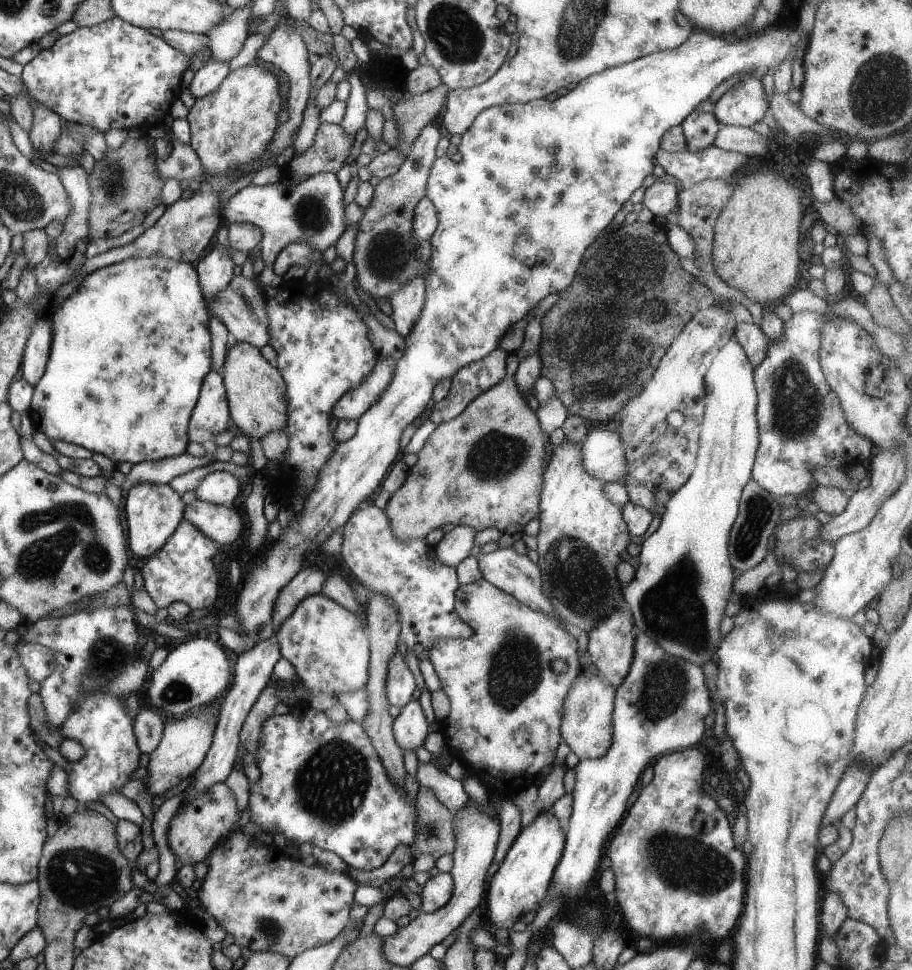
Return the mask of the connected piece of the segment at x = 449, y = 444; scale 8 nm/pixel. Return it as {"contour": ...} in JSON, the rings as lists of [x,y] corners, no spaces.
{"contour":[[[506,374],[497,384],[478,394],[455,418],[438,424],[433,432],[427,436],[421,450],[417,453],[416,463],[408,469],[405,481],[390,496],[382,510],[389,519],[393,536],[407,543],[415,539],[423,539],[428,532],[440,528],[443,524],[465,525],[472,528],[475,533],[489,527],[497,529],[500,533],[512,525],[521,529],[524,528],[529,520],[537,518],[539,512],[538,502],[542,487],[542,474],[546,465],[545,445],[550,442],[548,436],[541,430],[536,413],[527,406],[522,394],[518,391],[513,376]]]}

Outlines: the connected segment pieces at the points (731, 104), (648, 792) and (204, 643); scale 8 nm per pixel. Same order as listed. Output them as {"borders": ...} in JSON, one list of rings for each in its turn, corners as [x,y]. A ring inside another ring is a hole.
{"borders":[[[[747,75],[719,97],[713,116],[721,125],[751,127],[763,118],[767,109],[768,101],[760,79]]],[[[697,748],[677,749],[670,751],[669,754],[660,756],[655,759],[652,764],[652,777],[649,784],[641,790],[641,794],[637,796],[634,804],[627,808],[624,812],[624,817],[614,829],[614,833],[610,835],[610,838],[605,846],[604,860],[605,865],[609,866],[614,874],[614,892],[617,901],[617,906],[621,908],[621,914],[623,914],[625,922],[629,925],[629,928],[633,932],[637,932],[642,938],[649,938],[652,942],[661,944],[676,943],[679,939],[685,937],[692,937],[693,933],[698,930],[702,930],[706,937],[710,938],[710,942],[721,942],[721,940],[731,933],[735,926],[738,924],[738,918],[744,905],[745,885],[746,885],[746,857],[741,854],[741,850],[735,848],[733,844],[733,834],[731,833],[731,826],[727,821],[726,813],[717,806],[717,803],[702,789],[703,782],[703,754],[699,752]],[[695,814],[706,814],[705,820],[707,820],[706,826],[712,826],[712,818],[715,818],[715,826],[711,827],[711,830],[693,830],[691,827],[691,820]]],[[[198,637],[182,641],[175,648],[169,648],[163,662],[152,671],[147,698],[152,706],[171,716],[189,712],[191,708],[211,703],[229,688],[231,666],[231,654],[216,642]]]]}

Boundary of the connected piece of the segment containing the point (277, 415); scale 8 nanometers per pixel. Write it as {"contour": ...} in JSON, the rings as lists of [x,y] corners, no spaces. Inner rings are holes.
{"contour":[[[232,340],[231,346],[226,349],[221,374],[226,390],[229,421],[243,435],[260,442],[270,432],[284,431],[288,417],[285,383],[280,372],[263,359],[257,347]]]}

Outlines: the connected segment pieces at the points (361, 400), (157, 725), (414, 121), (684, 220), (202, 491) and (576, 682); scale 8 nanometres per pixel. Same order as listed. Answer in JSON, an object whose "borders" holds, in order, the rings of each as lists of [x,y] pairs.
{"borders":[[[[391,357],[376,361],[371,374],[363,378],[352,391],[336,400],[329,412],[330,418],[357,420],[379,398],[394,373],[395,359]]],[[[143,708],[138,710],[132,721],[138,751],[149,754],[161,740],[165,726],[163,716],[155,710]]],[[[439,83],[431,90],[411,96],[393,106],[393,118],[400,130],[400,144],[396,151],[406,154],[419,131],[429,122],[437,122],[444,108],[449,90]]],[[[705,179],[693,186],[682,188],[677,193],[675,210],[677,225],[692,236],[694,242],[694,264],[700,271],[713,271],[712,242],[714,239],[714,222],[732,193],[732,184],[721,179]]],[[[214,471],[205,475],[193,491],[200,501],[229,506],[241,490],[243,489],[239,480],[230,473]]],[[[581,667],[580,673],[572,680],[563,700],[559,730],[561,738],[579,759],[599,758],[611,746],[614,691],[602,678],[591,675],[584,667]]]]}

